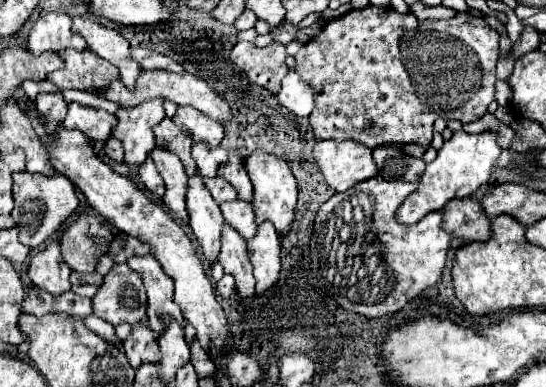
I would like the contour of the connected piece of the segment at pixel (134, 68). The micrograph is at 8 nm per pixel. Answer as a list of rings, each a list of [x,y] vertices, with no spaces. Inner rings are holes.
[[[84,17],[72,19],[72,29],[86,39],[88,47],[98,57],[114,63],[120,69],[122,83],[128,89],[134,89],[138,73],[142,73],[142,65],[130,57],[130,45],[118,31],[108,29],[98,21]]]

